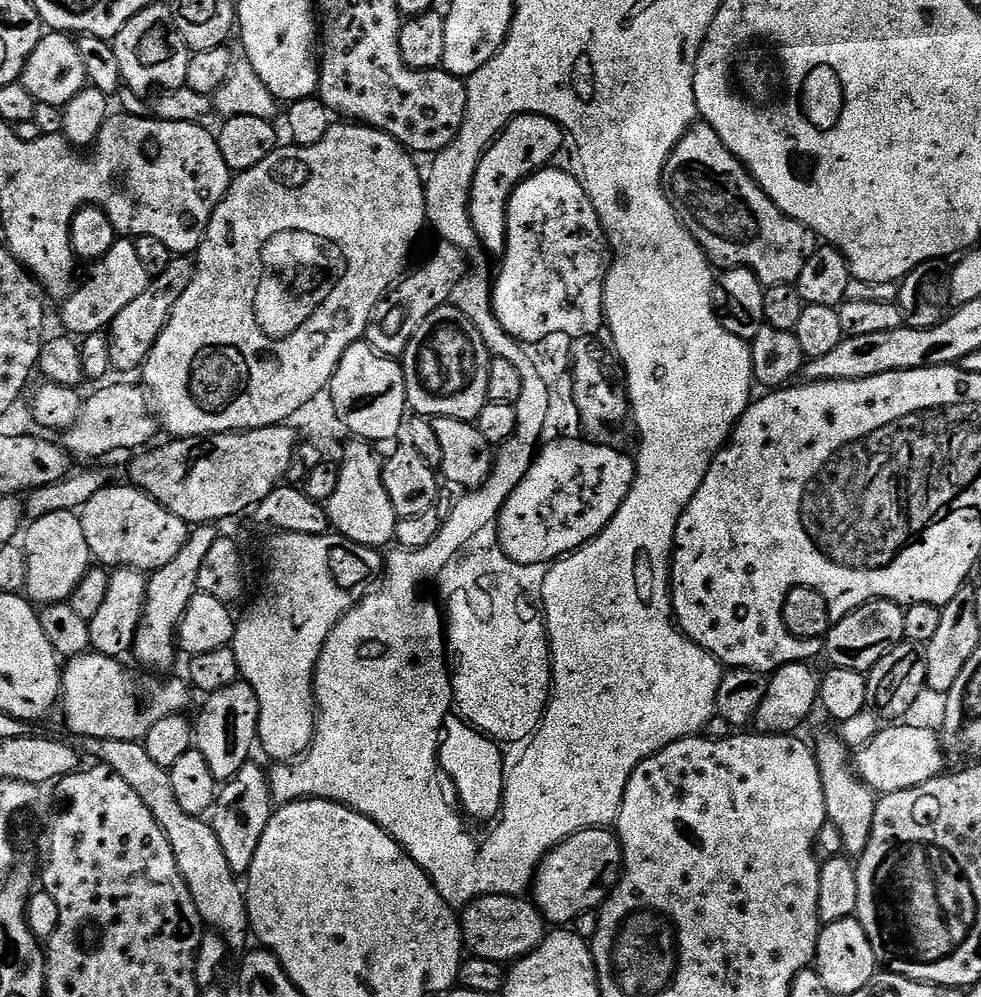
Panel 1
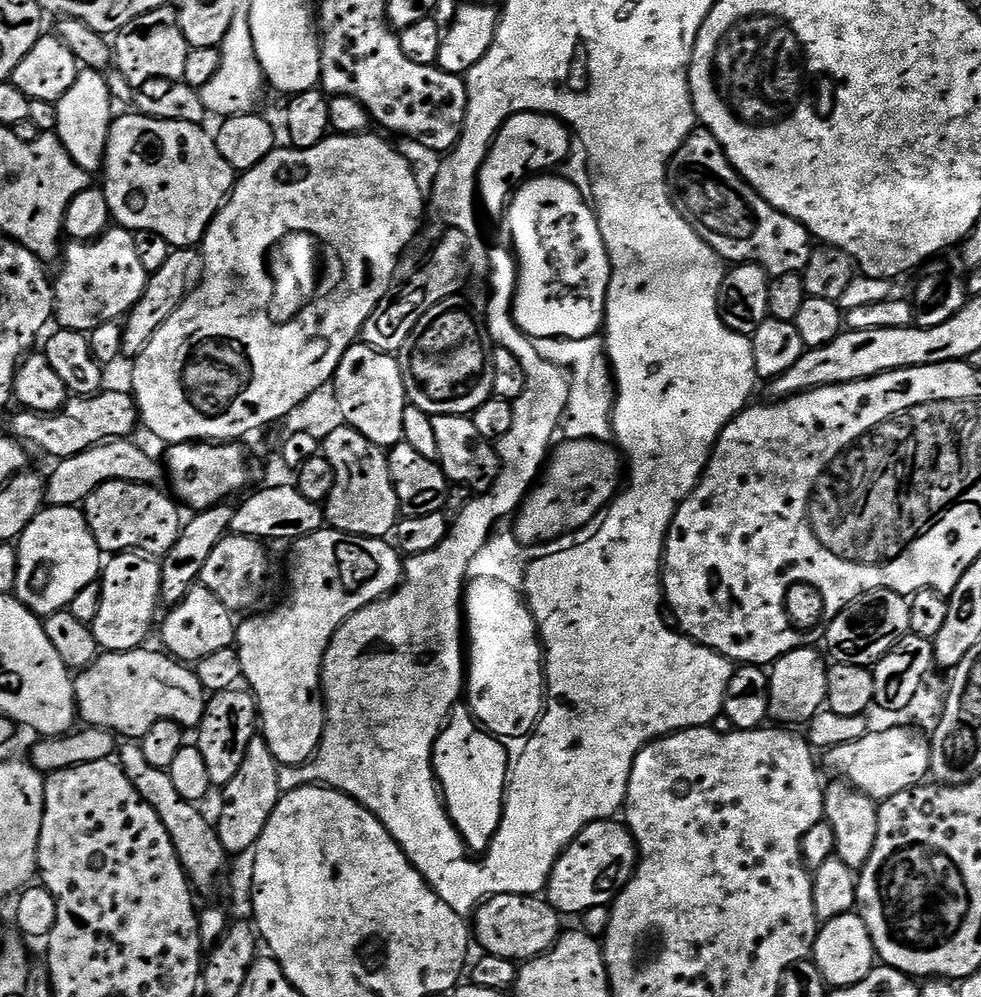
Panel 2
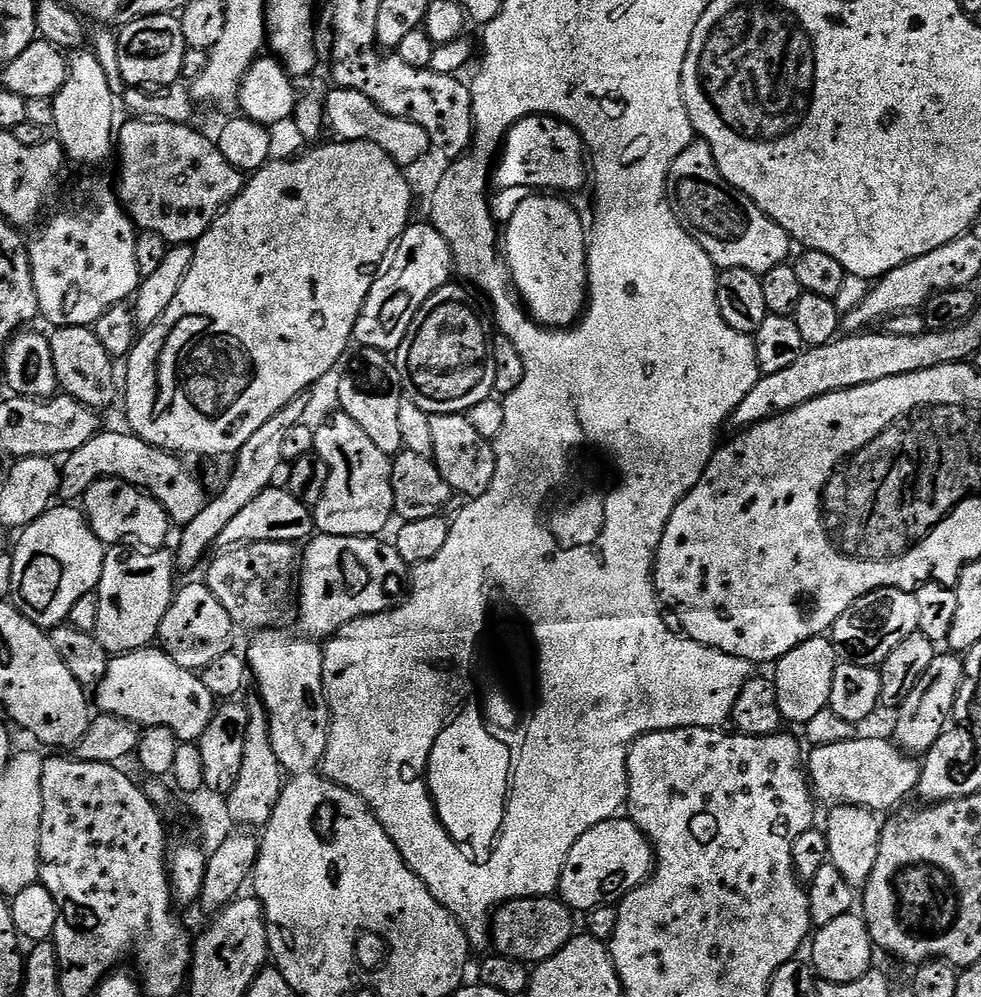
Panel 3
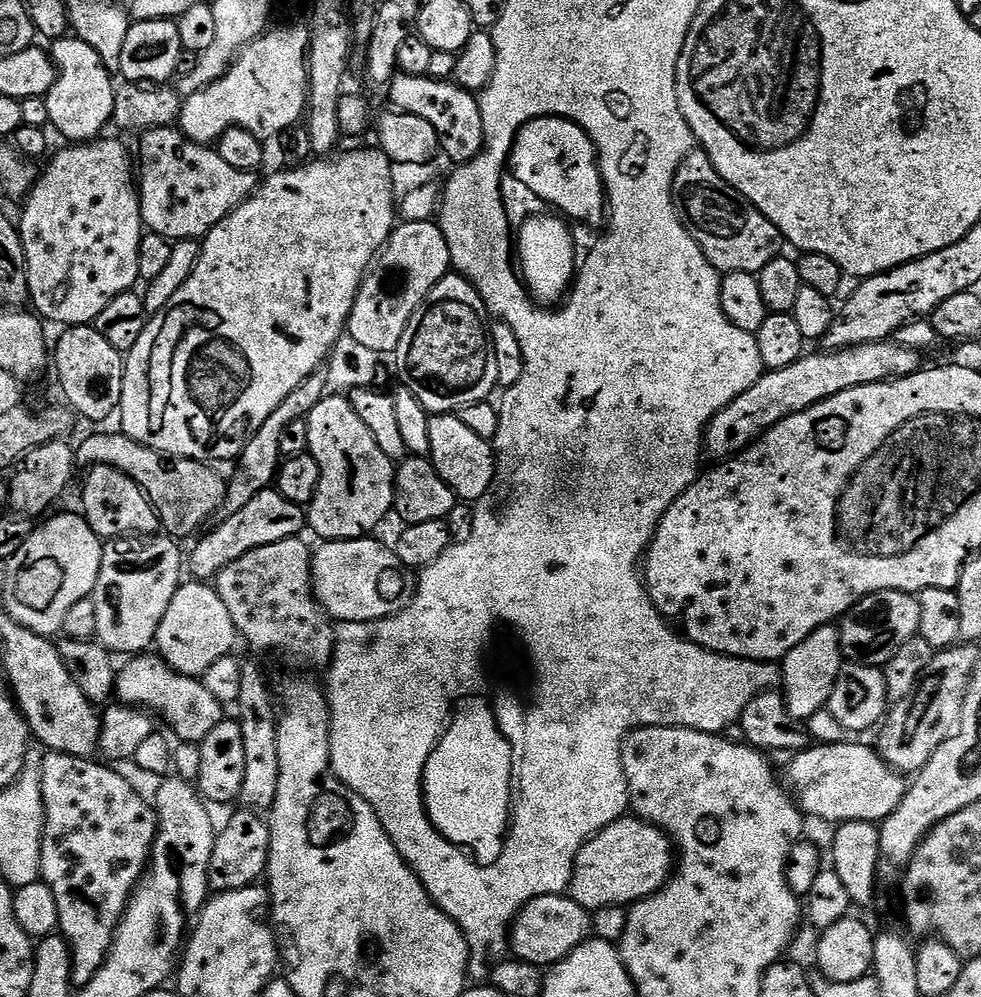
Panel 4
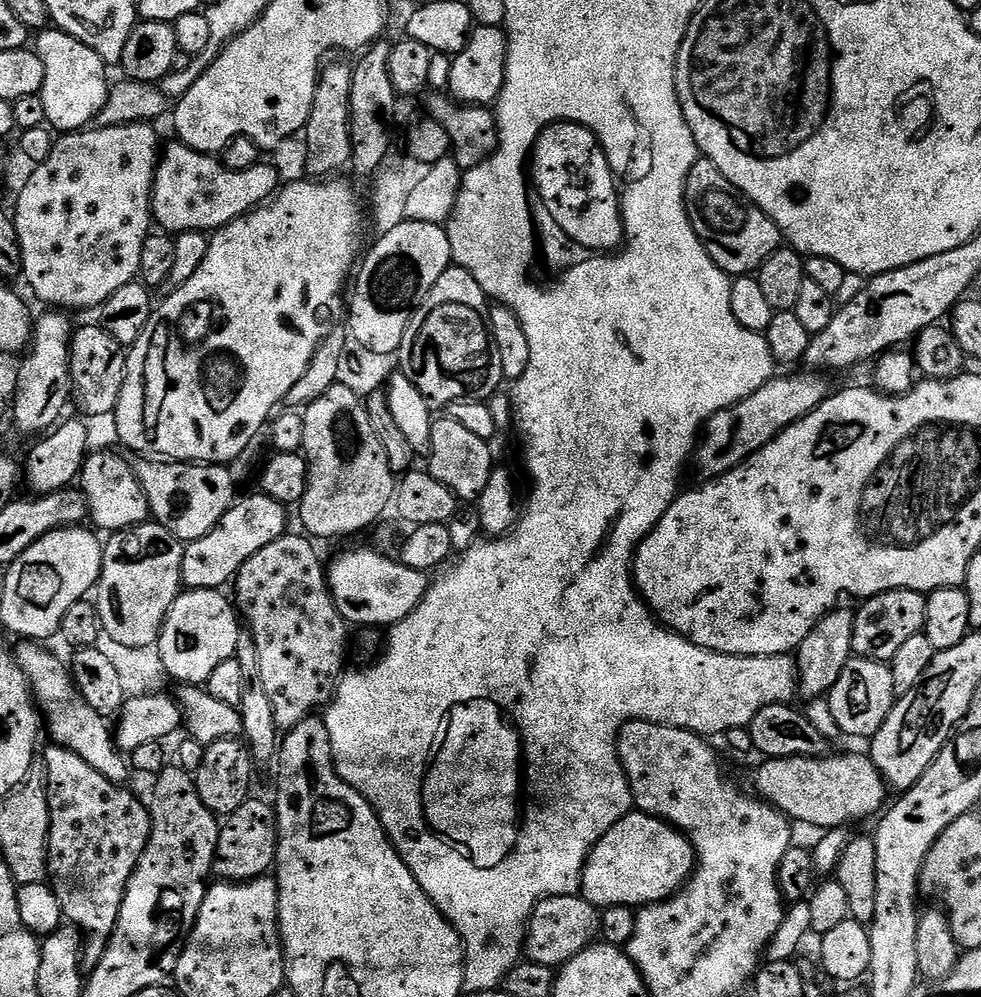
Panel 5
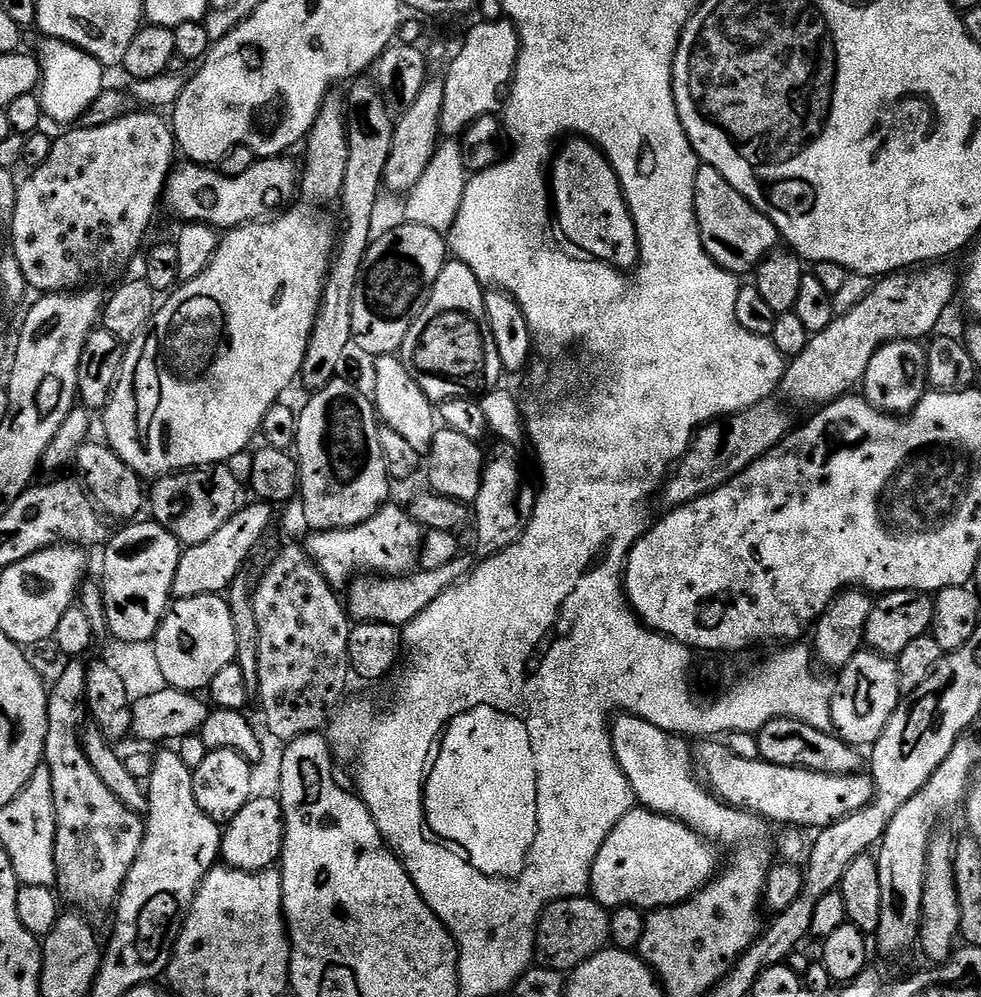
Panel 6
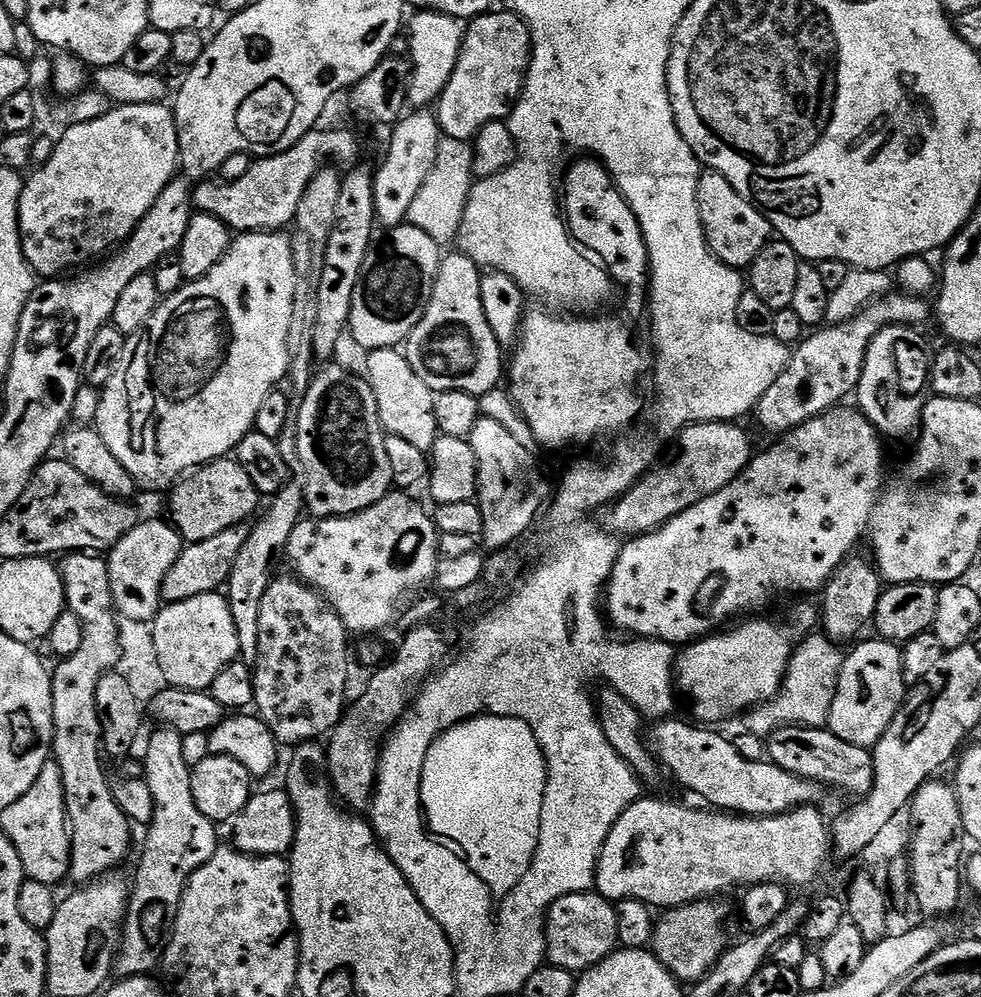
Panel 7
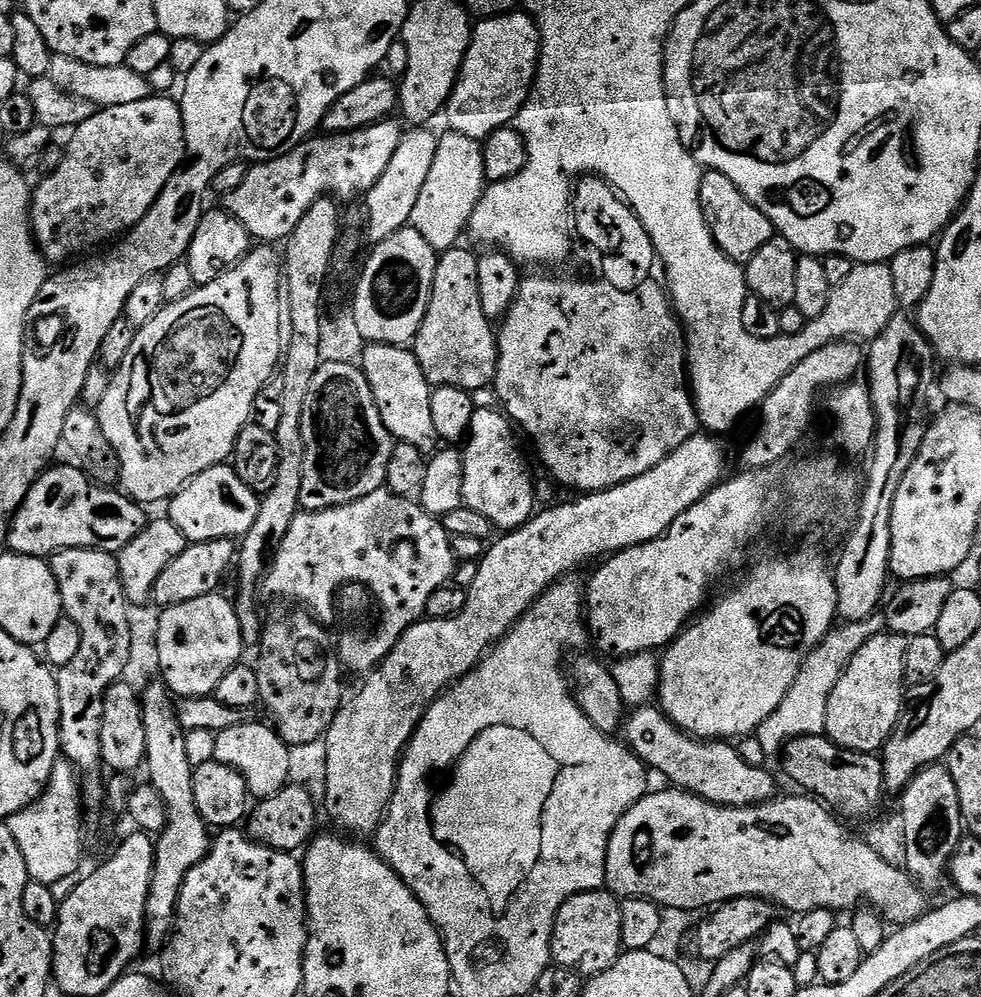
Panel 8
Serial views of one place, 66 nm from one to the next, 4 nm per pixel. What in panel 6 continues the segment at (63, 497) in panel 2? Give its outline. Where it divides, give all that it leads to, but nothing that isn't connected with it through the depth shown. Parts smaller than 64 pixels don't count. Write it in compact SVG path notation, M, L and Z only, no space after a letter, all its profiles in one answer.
M205 466L199 470L185 470L159 477L153 483L156 485L150 488L151 519L155 523L163 524L166 530L170 530L170 534L174 534L174 538L178 538L181 545L191 546L206 542L206 538L210 538L210 534L218 534L218 530L222 530L222 526L226 526L226 522L230 522L230 518L242 504L240 480L228 468L231 467Z

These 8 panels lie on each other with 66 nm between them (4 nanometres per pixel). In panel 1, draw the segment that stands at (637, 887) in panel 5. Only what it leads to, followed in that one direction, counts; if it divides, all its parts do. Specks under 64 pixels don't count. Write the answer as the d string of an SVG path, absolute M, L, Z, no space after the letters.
M611 827L583 828L573 836L566 837L557 848L552 848L544 856L544 861L536 868L534 881L534 903L544 915L545 921L552 926L568 926L591 908L599 909L607 900L608 895L620 881L620 872L624 868L624 851L620 845L620 838Z

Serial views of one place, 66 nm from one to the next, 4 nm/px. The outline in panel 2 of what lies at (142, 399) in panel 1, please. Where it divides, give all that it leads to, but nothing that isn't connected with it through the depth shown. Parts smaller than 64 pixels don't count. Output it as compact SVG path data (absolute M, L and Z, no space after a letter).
M101 390L93 396L73 395L56 412L20 410L17 413L12 420L11 435L33 449L41 448L46 455L56 456L57 461L70 458L74 454L82 454L82 450L90 450L110 440L131 437L132 431L138 428L140 418L136 398L128 390L124 392Z

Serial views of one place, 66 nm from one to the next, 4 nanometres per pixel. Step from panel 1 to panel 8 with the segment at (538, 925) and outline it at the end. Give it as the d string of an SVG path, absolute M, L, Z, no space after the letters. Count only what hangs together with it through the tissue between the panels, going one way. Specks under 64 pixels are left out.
M607 890L583 892L570 897L558 910L552 931L552 958L565 970L578 970L579 975L591 978L616 965L625 951L622 942L621 901Z

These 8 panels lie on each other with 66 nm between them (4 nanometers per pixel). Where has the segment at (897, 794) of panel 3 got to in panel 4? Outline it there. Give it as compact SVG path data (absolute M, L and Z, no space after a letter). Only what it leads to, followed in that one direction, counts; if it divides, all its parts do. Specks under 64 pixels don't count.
M816 742L789 760L792 761L788 764L786 784L801 813L808 818L817 816L820 820L829 820L832 826L851 820L867 824L882 822L898 810L906 791L905 777L889 765L872 744Z

